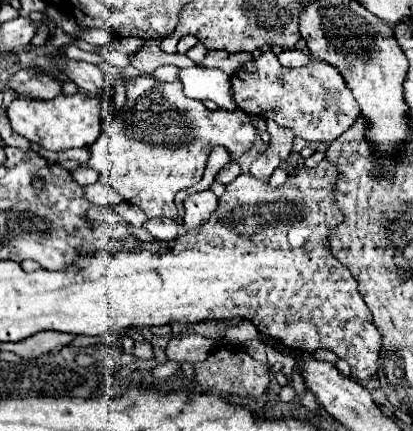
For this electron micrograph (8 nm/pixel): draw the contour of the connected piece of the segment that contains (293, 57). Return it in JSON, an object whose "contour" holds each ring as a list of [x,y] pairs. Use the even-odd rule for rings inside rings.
{"contour":[[[287,49],[287,51],[279,53],[279,61],[285,67],[301,67],[301,65],[307,65],[311,61],[311,57],[301,49]]]}

